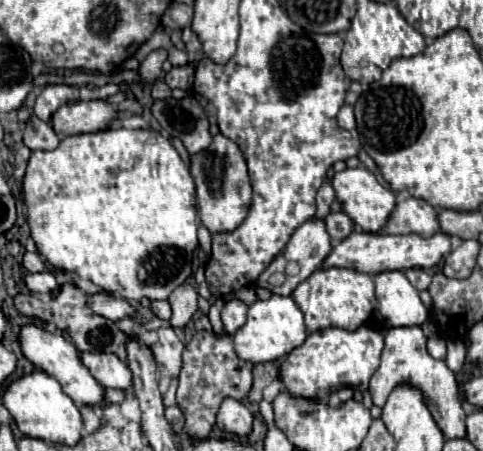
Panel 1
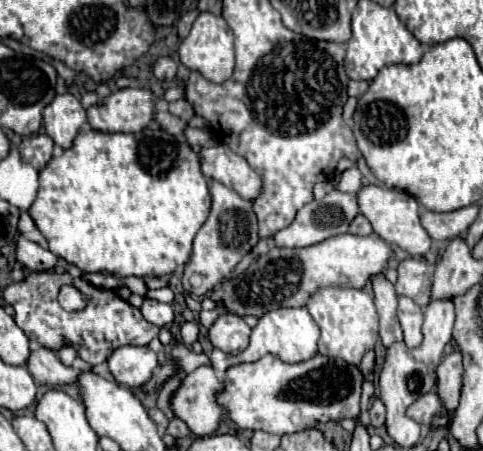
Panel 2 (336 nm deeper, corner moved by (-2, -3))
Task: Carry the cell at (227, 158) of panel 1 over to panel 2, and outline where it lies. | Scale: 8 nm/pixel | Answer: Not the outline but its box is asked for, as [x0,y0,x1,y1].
[182,180,258,296]

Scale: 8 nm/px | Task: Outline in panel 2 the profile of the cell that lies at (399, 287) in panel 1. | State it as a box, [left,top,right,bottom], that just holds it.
[398,296,422,348]

